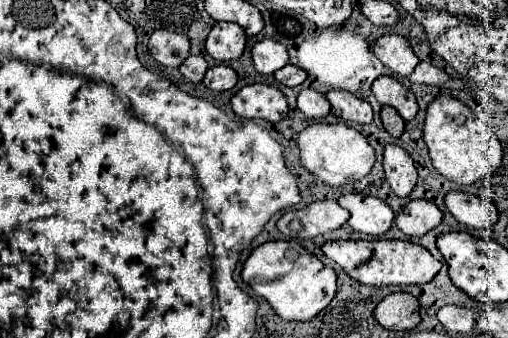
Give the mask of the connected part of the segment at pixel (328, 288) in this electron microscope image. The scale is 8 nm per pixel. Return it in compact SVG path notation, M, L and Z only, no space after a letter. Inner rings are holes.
M267 241L253 249L247 261L243 263L241 279L257 295L267 299L273 311L287 321L313 319L321 309L331 303L337 289L335 271L295 241Z

